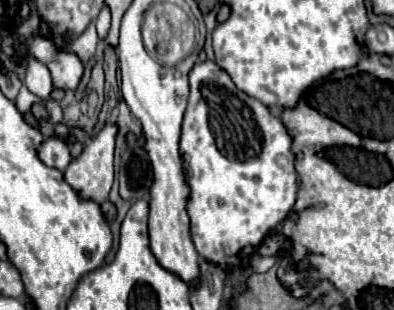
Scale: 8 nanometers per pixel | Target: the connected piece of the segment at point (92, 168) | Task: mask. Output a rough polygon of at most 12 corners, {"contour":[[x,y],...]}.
{"contour":[[106,124],[64,178],[80,198],[108,200],[116,126]]}

